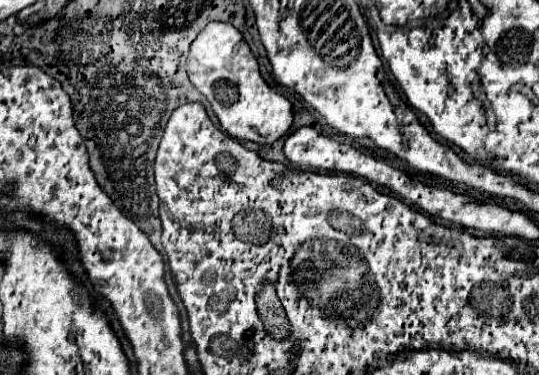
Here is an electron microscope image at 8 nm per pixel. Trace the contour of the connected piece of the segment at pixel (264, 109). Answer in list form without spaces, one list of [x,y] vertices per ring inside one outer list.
[[[209,22],[199,32],[187,56],[187,74],[193,86],[209,100],[223,130],[231,138],[273,144],[293,124],[291,102],[261,78],[257,58],[233,24]]]

